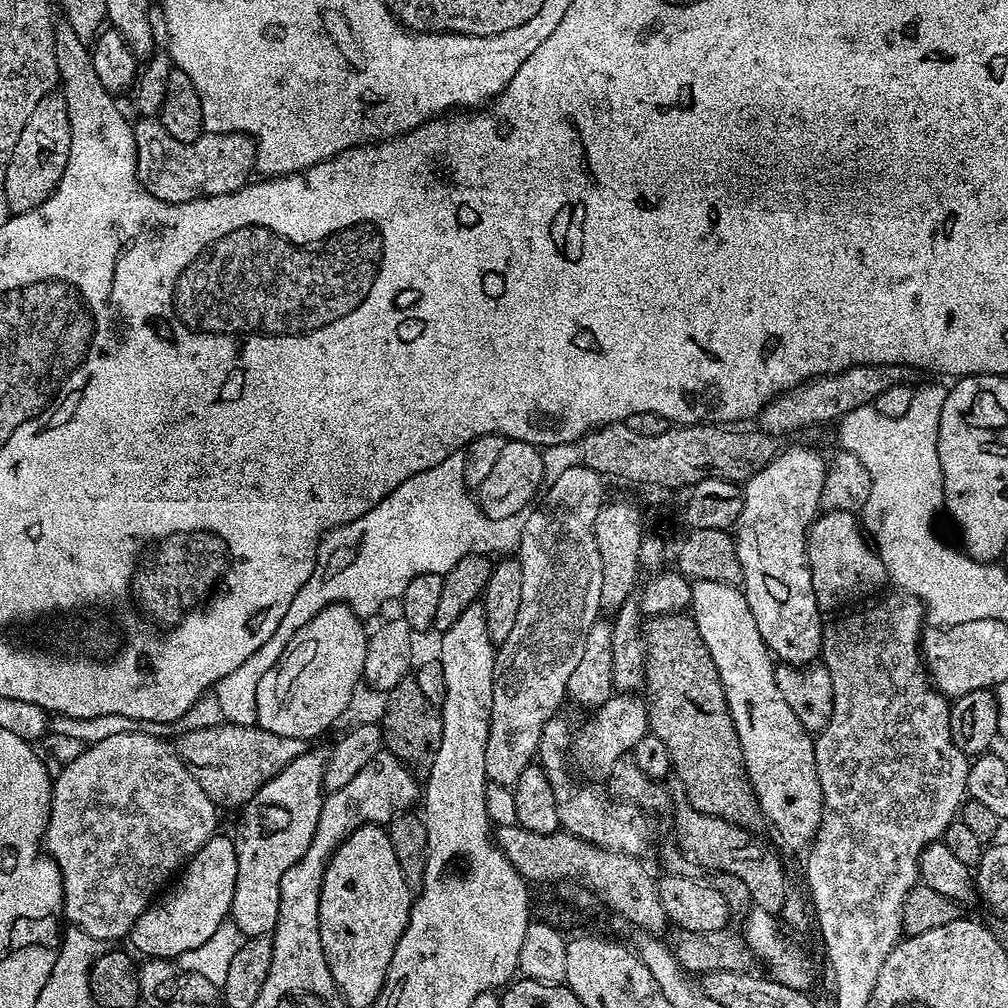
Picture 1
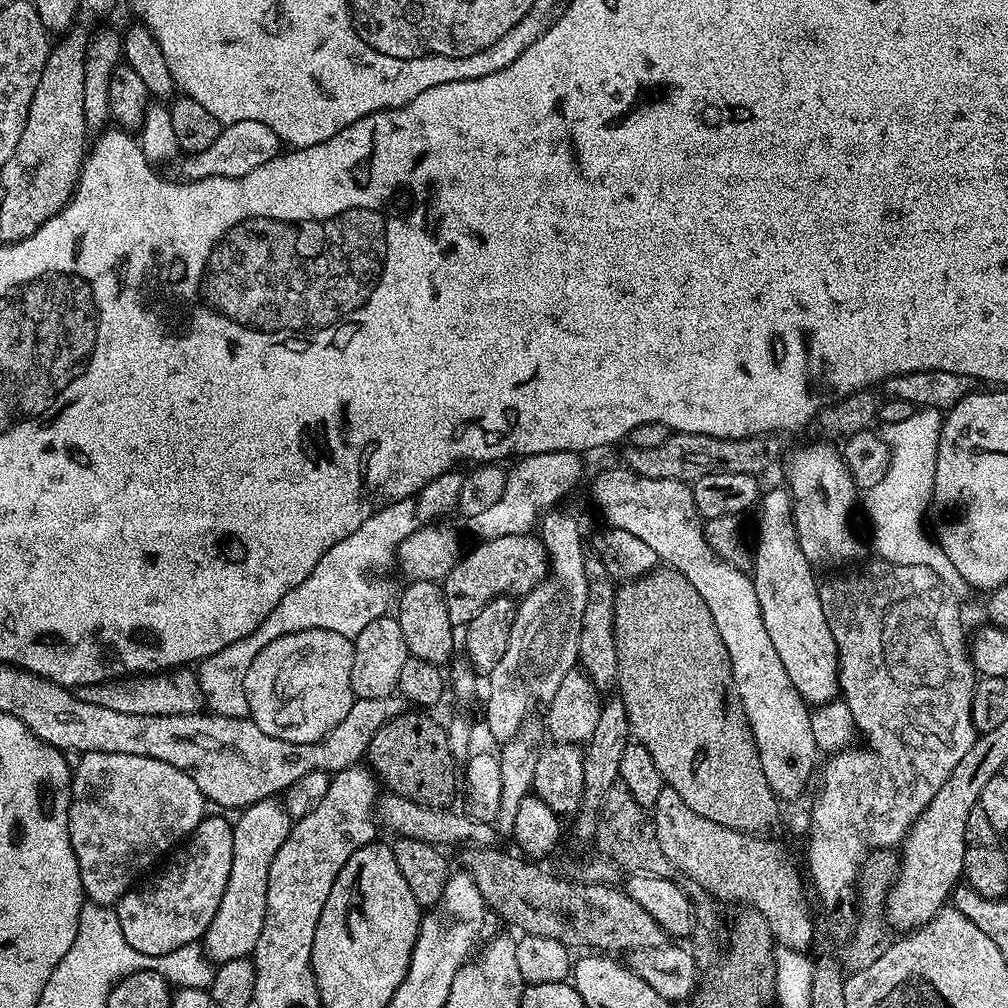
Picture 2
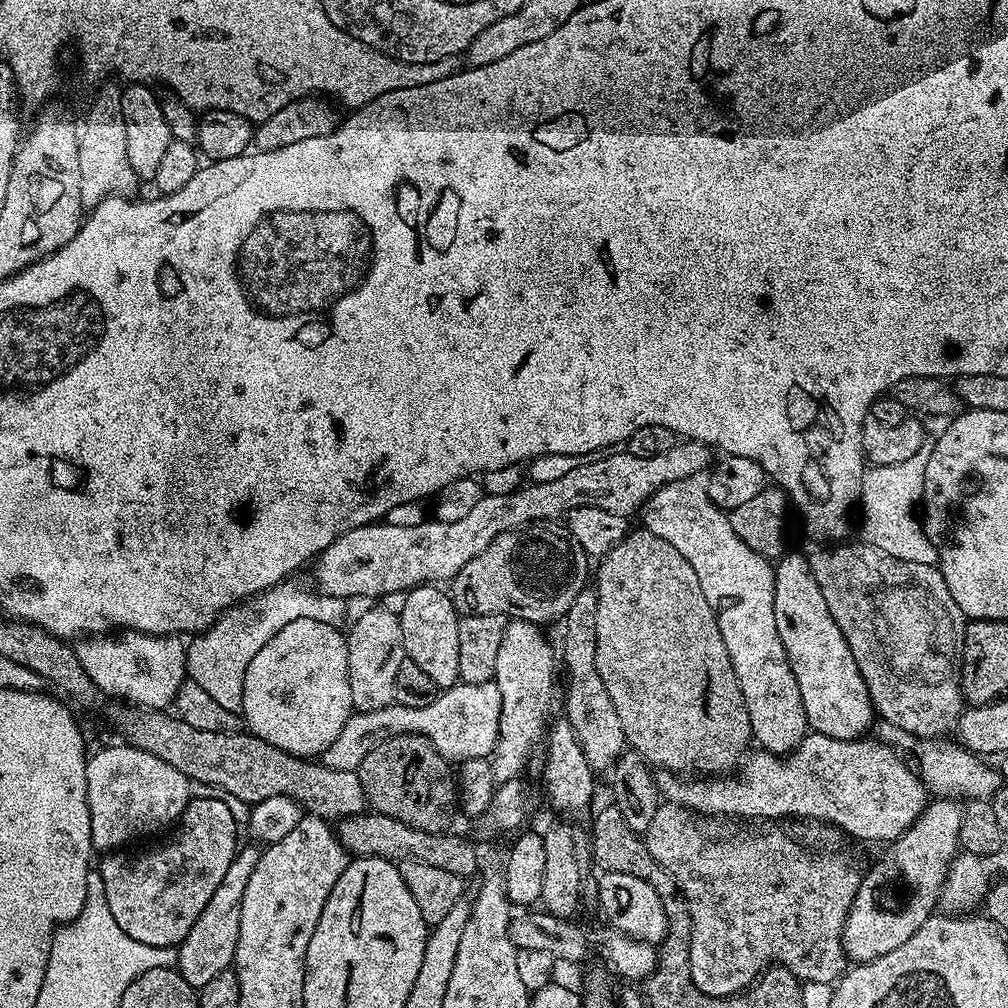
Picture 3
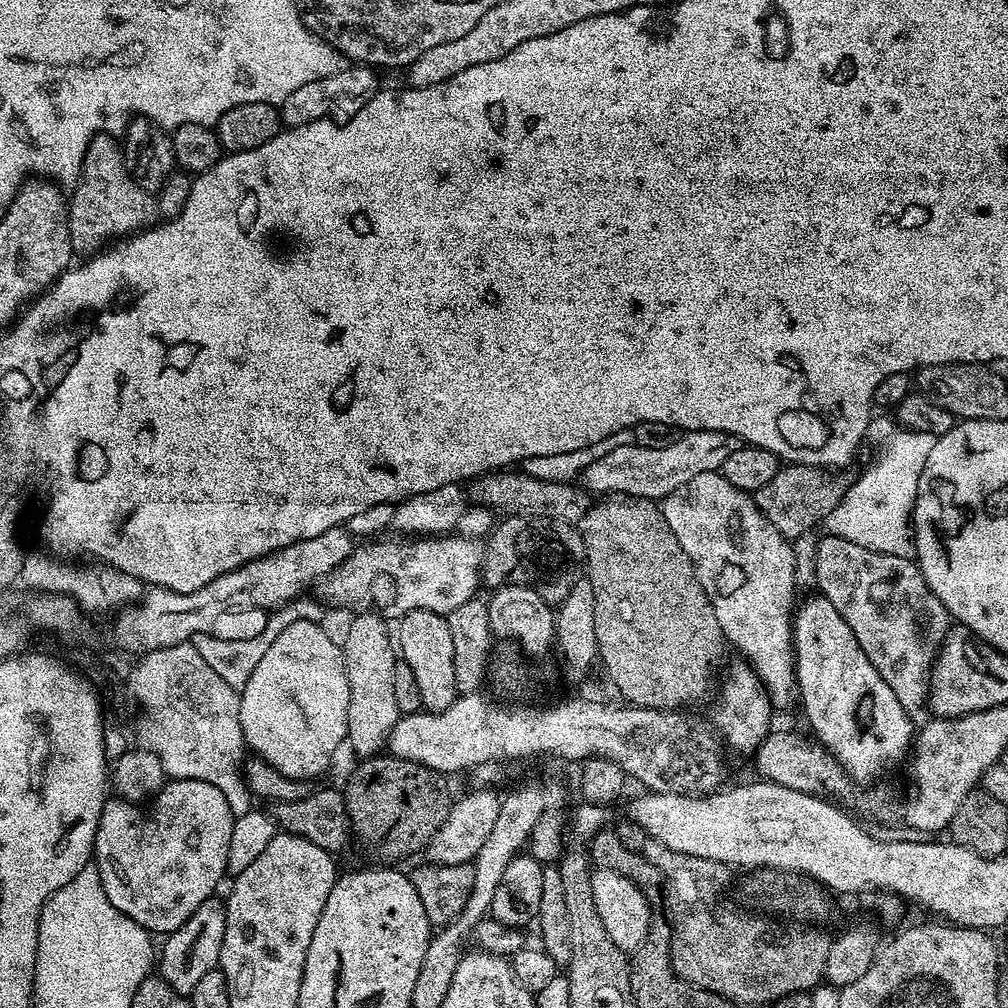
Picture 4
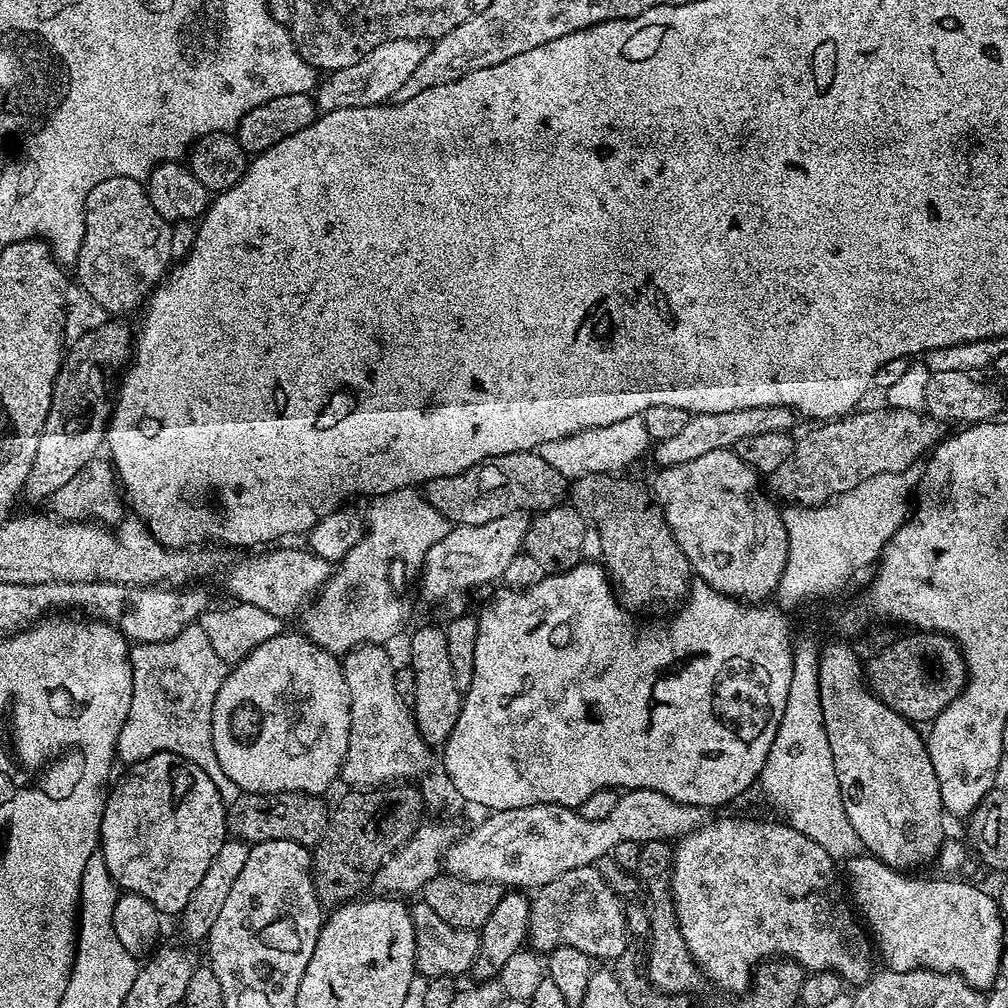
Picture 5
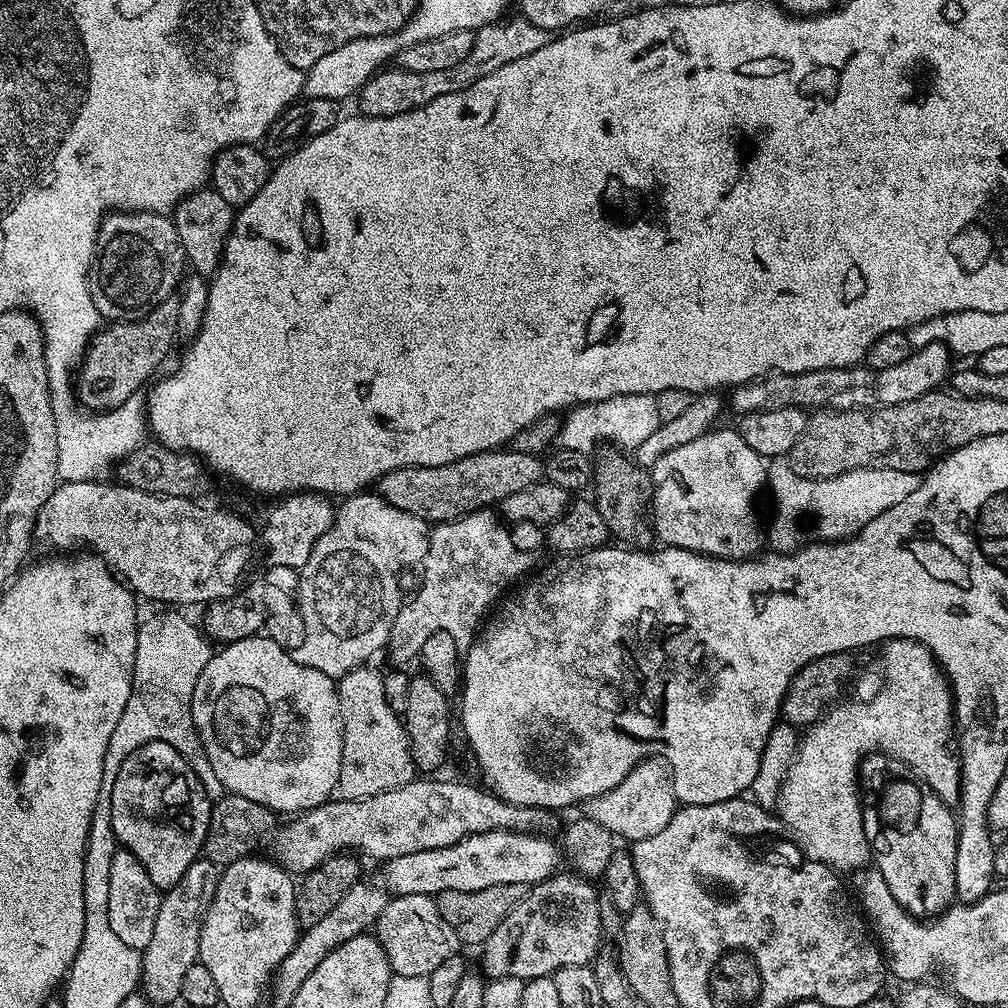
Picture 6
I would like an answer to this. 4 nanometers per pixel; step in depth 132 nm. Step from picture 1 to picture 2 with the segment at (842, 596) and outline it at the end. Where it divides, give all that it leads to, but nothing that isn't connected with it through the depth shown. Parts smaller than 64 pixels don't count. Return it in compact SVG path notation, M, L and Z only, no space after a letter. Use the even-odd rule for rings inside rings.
M808 444L798 449L788 460L786 487L792 493L795 504L792 521L796 523L796 532L800 535L798 546L802 546L802 554L806 554L813 569L840 570L848 566L843 564L861 559L859 556L863 554L864 548L848 525L858 489L837 445L835 448L832 444Z

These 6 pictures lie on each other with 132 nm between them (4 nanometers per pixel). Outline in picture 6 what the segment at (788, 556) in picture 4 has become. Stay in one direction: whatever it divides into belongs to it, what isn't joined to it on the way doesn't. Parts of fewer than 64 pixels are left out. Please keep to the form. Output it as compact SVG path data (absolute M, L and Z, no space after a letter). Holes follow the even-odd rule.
M735 427L718 428L673 448L651 467L652 527L655 539L660 539L661 545L685 548L703 556L717 556L719 560L747 560L761 551L762 524L760 528L760 520L756 517L756 495L766 484L766 460L742 442Z

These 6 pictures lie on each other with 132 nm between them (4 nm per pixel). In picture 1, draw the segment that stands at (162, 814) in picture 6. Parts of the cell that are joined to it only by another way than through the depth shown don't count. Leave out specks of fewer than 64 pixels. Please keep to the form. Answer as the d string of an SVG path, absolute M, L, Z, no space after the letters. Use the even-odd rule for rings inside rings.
M231 835L212 836L193 854L175 883L163 893L164 901L162 896L159 903L147 908L134 922L130 941L141 952L141 957L172 960L186 954L186 950L194 950L194 946L202 946L202 942L209 940L214 935L214 930L218 930L218 926L229 919L237 878L238 854L235 839Z

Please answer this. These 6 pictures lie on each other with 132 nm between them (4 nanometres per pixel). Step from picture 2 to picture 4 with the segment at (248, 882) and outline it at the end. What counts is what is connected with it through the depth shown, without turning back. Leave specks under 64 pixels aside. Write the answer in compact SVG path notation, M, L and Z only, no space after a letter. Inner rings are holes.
M213 898L202 902L190 918L178 930L167 933L168 940L158 952L158 975L166 981L171 988L178 990L182 995L191 997L194 985L212 968L220 962L220 951L226 934L225 901Z

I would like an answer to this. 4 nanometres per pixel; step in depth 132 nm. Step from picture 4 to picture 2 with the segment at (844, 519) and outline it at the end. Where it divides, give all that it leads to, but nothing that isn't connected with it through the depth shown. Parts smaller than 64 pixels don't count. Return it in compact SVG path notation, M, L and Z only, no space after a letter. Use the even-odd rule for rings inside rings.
M921 408L919 410L913 410L910 414L910 418L906 418L903 422L894 422L893 424L885 424L882 428L882 435L885 442L888 443L888 469L886 474L882 478L882 482L878 482L878 486L867 489L866 496L868 496L868 520L872 523L872 544L876 547L875 555L881 560L886 562L894 562L895 564L901 564L902 566L926 566L930 570L934 570L943 576L945 580L952 582L957 579L957 574L954 571L954 562L950 562L950 558L946 558L946 554L940 548L939 543L931 535L928 536L924 533L924 516L926 520L926 513L929 511L932 503L932 491L934 490L934 466L936 465L936 451L938 450L938 442L940 441L940 427L944 424L944 416L933 408Z

